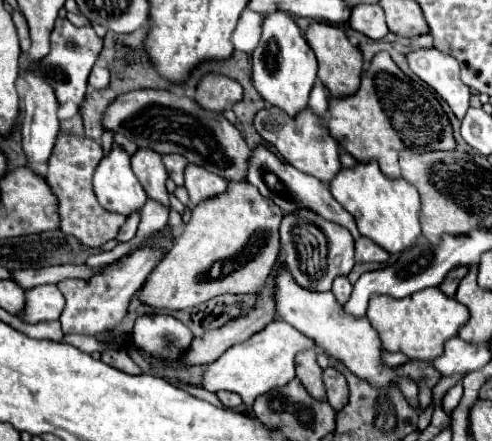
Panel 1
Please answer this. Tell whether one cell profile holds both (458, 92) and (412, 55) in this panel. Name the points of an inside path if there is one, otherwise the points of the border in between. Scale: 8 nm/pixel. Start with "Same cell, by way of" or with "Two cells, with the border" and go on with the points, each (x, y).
Same cell, by way of (433, 60)

